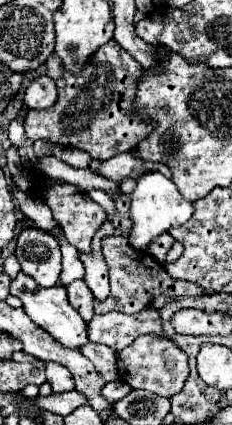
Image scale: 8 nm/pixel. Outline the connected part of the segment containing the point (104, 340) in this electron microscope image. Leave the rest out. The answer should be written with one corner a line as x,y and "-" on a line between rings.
145,308
137,314
123,314
123,312
107,312
103,316
93,316
87,324
87,334
91,342
105,344
115,352
129,346
137,336
153,334
159,338
167,338
161,316
153,308

